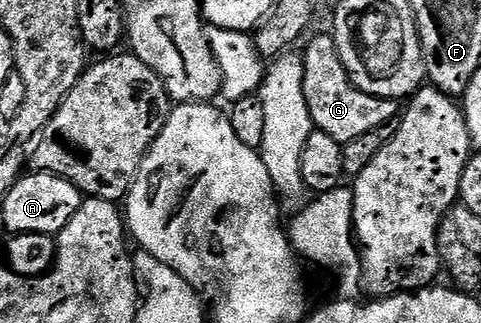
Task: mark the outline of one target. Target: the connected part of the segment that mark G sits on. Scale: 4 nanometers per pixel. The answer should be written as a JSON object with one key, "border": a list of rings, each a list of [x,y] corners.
{"border":[[[329,32],[308,41],[305,42],[306,53],[301,54],[304,69],[302,86],[315,129],[324,131],[324,135],[332,135],[332,139],[343,145],[348,143],[348,139],[357,139],[375,127],[380,127],[380,123],[388,123],[388,119],[399,116],[400,105],[397,100],[389,97],[373,97],[354,86],[354,80],[348,75],[336,51],[333,36]]]}

